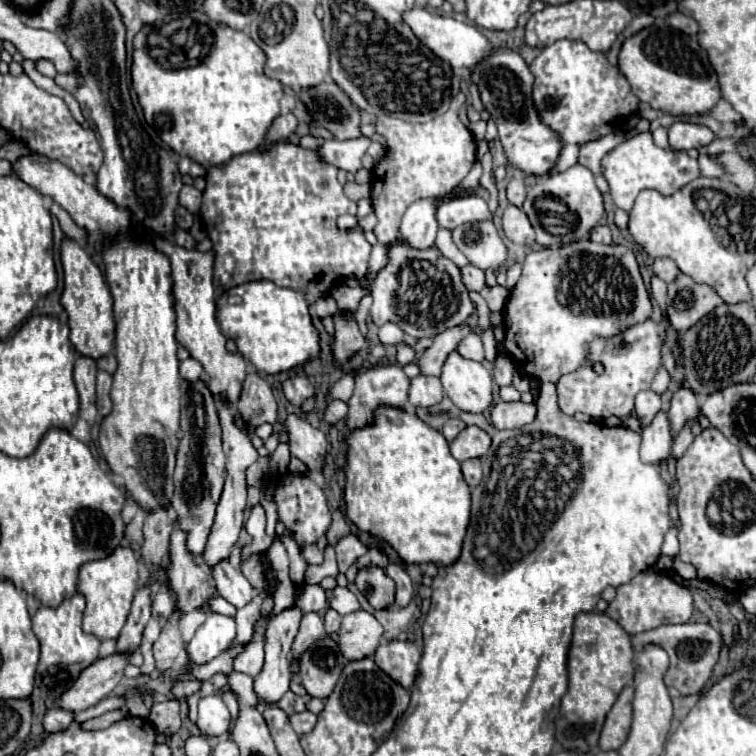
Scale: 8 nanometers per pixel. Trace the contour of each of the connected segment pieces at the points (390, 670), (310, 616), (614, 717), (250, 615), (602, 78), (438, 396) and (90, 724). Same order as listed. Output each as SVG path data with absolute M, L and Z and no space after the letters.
M390 641L374 653L376 665L404 689L410 689L416 681L420 657L422 653L412 641Z
M306 613L302 617L302 623L300 623L300 631L292 643L292 655L294 657L300 657L314 641L318 639L324 639L328 633L324 631L324 619L320 617L320 613Z
M628 685L622 689L618 701L612 705L606 723L602 727L600 735L602 751L618 751L624 745L624 739L628 739L632 723L632 699L634 699L634 687Z
M260 591L252 603L248 603L246 607L238 609L238 615L236 615L236 625L238 625L238 633L236 633L236 639L230 647L234 645L246 645L252 637L252 629L254 629L254 623L256 619L260 617L260 605L262 605L262 599L266 597L268 593L266 591Z
M562 39L540 51L532 61L532 99L546 127L558 133L562 145L582 145L618 131L624 121L638 111L638 99L618 67L606 61L604 53L590 51L580 41Z
M418 375L410 383L410 395L408 401L410 405L418 407L432 407L440 403L444 397L444 389L438 377L428 377L428 375Z
M110 711L110 713L104 713L104 715L96 717L96 719L84 721L80 727L86 729L86 731L92 731L92 729L106 729L106 727L110 727L112 723L116 723L116 721L124 719L124 717L126 717L124 711Z

